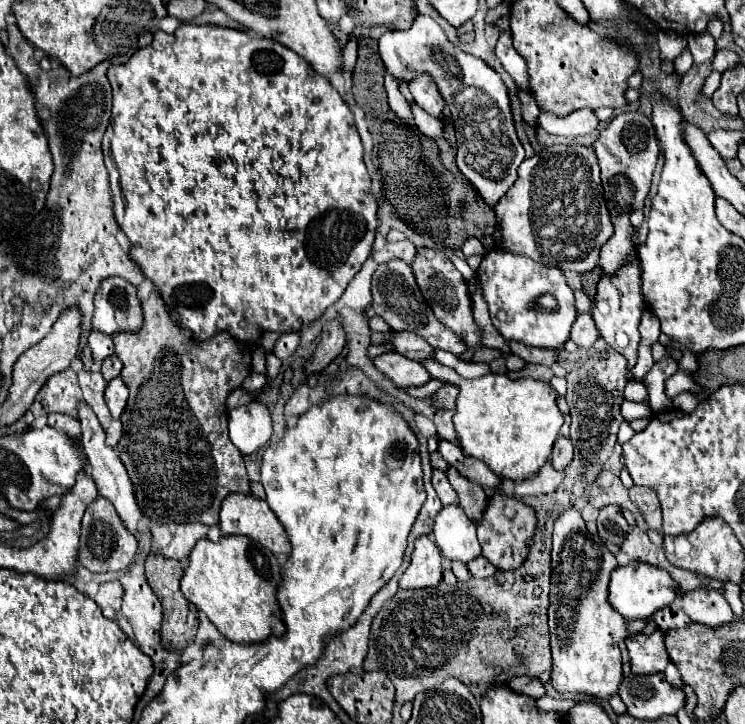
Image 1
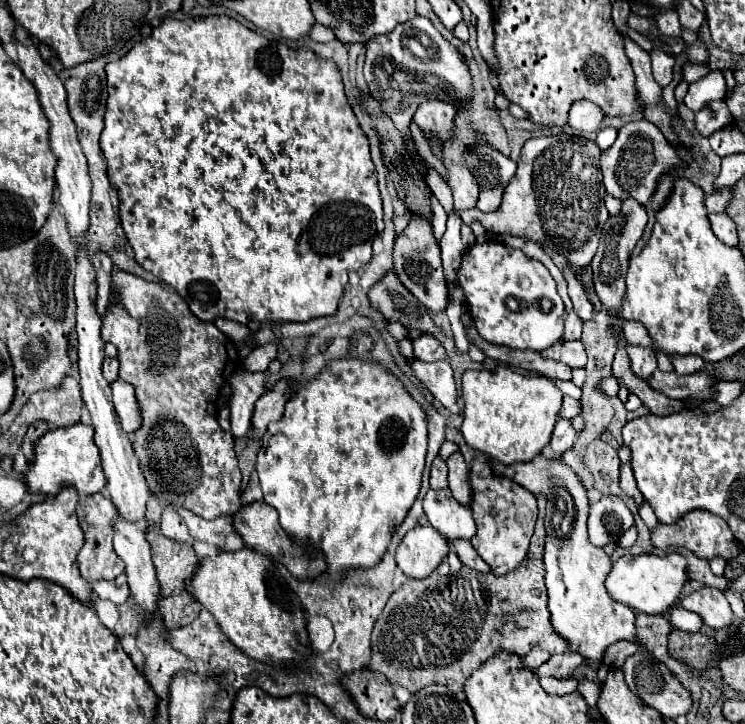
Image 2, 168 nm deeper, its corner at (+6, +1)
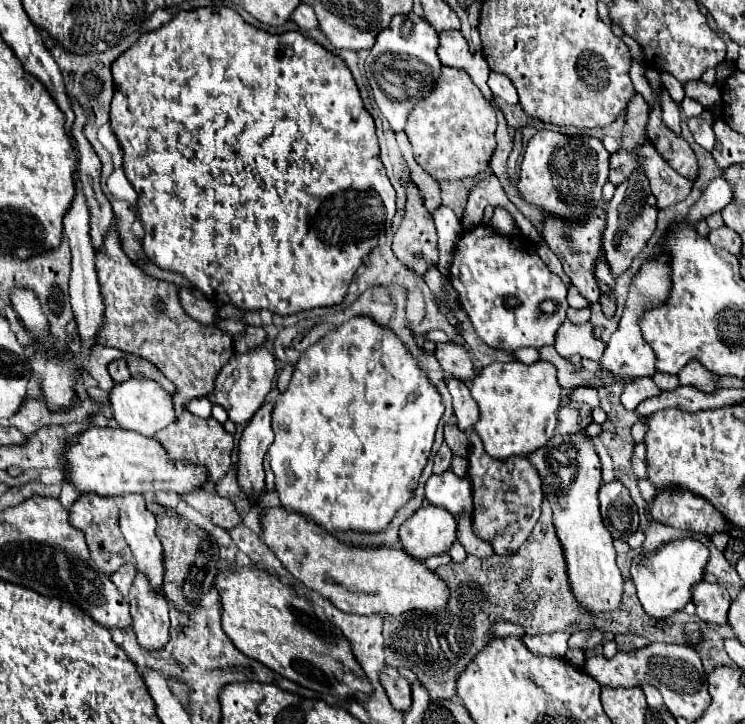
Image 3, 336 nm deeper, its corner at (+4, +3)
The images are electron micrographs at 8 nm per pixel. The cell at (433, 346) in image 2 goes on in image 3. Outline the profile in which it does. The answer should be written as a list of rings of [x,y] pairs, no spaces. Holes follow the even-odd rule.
[[[437,343],[437,349],[435,349],[435,357],[437,361],[441,363],[443,371],[465,381],[465,379],[471,379],[475,373],[473,373],[473,363],[467,355],[467,351],[457,345],[457,343]]]

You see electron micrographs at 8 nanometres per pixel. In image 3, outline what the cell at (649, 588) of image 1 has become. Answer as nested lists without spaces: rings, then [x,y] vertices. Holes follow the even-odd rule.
[[[695,539],[669,541],[653,553],[633,557],[629,573],[645,613],[655,619],[665,619],[681,611],[691,601],[693,585],[701,581],[707,559],[709,559],[709,549]]]

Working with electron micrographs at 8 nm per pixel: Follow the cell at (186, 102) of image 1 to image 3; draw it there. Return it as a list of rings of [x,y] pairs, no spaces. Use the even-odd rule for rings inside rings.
[[[199,7],[179,11],[157,31],[141,35],[131,49],[117,57],[111,71],[115,81],[109,113],[111,129],[123,147],[125,175],[137,191],[137,213],[145,229],[143,251],[147,259],[161,269],[183,275],[217,307],[235,305],[243,311],[269,309],[277,315],[295,315],[305,309],[339,305],[355,271],[363,265],[363,257],[373,251],[395,213],[395,191],[379,159],[373,117],[367,113],[345,61],[301,33],[273,35],[251,27],[229,7]]]

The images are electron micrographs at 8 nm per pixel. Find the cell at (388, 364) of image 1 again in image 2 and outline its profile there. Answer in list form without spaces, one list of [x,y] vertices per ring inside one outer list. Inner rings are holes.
[[[413,361],[411,363],[415,377],[431,391],[431,395],[453,415],[461,413],[461,407],[457,405],[457,391],[455,391],[455,379],[453,369],[449,363],[425,363],[425,361]]]

